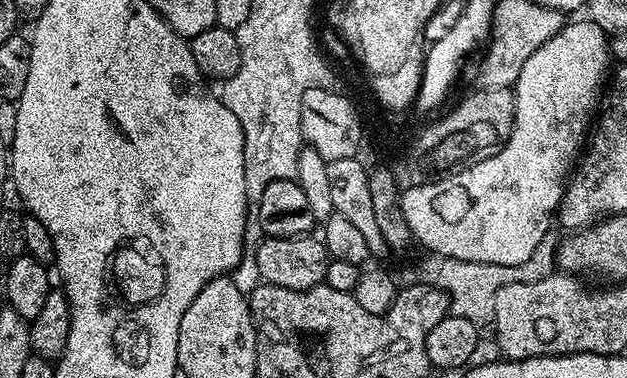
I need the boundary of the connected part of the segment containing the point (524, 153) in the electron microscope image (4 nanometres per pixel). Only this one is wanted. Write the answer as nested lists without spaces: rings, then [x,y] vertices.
[[[589,19],[582,20],[568,20],[563,29],[557,31],[549,43],[541,43],[541,47],[529,55],[525,67],[521,67],[521,75],[513,86],[515,126],[511,129],[510,139],[494,155],[489,159],[481,159],[481,163],[473,163],[473,167],[459,173],[427,179],[424,180],[424,185],[411,185],[408,189],[406,186],[402,190],[401,211],[404,212],[409,231],[416,242],[420,241],[439,257],[452,257],[473,263],[516,265],[525,263],[525,259],[537,251],[537,243],[541,243],[541,239],[545,239],[552,228],[551,221],[553,225],[559,201],[580,160],[585,138],[593,125],[597,102],[609,77],[608,34],[597,27],[597,23]]]

